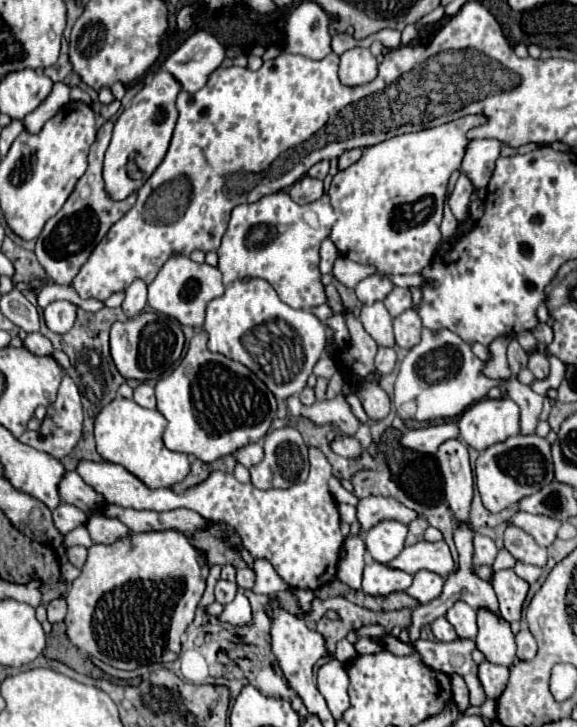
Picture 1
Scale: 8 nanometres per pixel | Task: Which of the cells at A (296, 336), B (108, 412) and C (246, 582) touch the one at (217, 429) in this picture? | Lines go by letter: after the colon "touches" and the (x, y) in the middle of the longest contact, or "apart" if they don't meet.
A: touches (239, 362)
B: touches (163, 433)
C: apart

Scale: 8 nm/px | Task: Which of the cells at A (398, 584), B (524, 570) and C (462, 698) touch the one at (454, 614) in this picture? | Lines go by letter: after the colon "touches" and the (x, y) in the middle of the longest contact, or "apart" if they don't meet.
A: apart
B: apart
C: apart

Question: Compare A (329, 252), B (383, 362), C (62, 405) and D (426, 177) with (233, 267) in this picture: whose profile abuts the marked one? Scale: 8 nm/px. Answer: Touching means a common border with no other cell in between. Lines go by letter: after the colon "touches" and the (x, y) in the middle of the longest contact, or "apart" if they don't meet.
A: touches (319, 256)
B: apart
C: apart
D: touches (334, 213)

